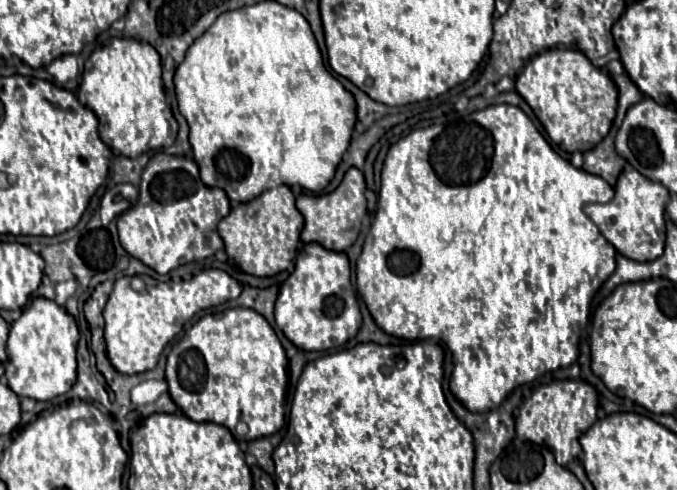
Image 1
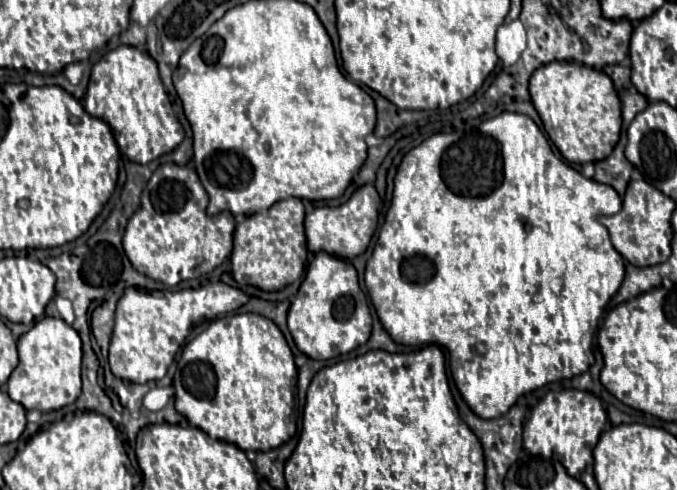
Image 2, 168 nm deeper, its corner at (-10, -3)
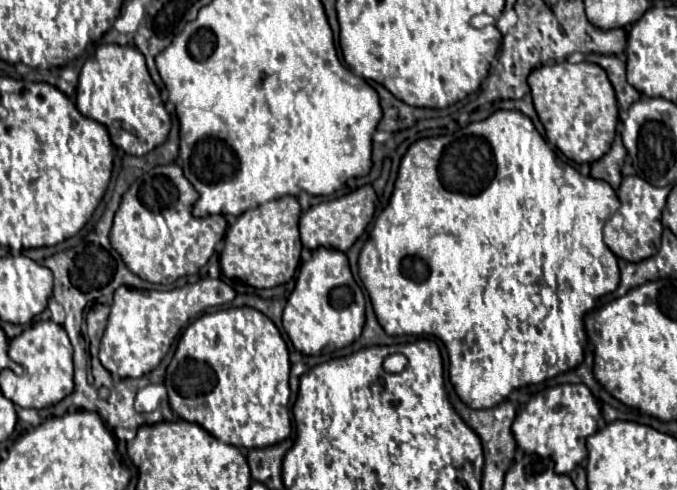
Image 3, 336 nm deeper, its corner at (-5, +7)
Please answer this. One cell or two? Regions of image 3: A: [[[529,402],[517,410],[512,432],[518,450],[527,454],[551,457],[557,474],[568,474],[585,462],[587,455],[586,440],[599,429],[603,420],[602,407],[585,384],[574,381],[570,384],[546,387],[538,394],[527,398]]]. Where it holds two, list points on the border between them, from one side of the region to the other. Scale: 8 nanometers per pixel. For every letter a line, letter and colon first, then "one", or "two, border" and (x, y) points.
A: one

